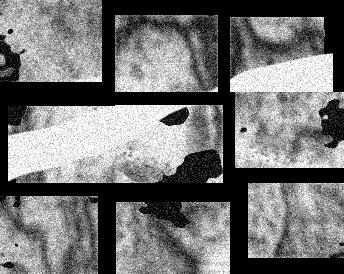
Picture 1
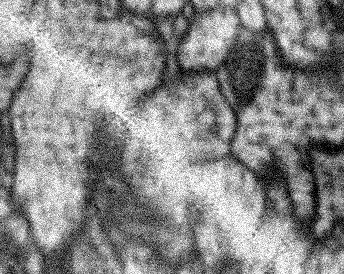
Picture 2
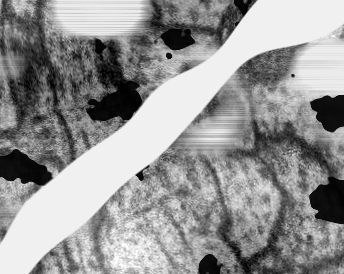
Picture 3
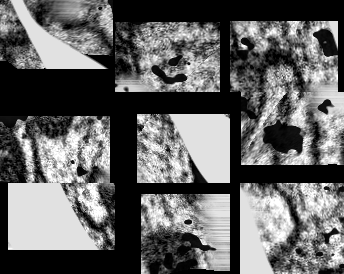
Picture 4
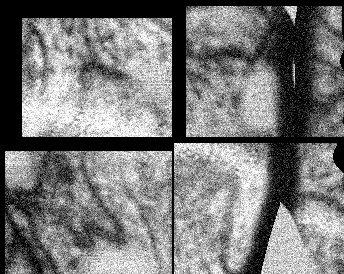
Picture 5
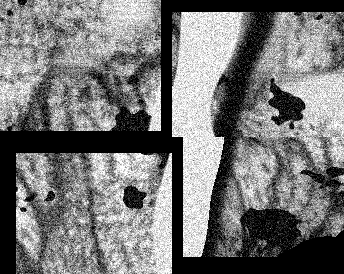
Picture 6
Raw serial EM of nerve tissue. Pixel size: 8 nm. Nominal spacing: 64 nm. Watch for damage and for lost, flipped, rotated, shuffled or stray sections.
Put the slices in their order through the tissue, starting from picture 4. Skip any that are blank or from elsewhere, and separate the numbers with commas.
4, 3, 5, 6, 1, 2

